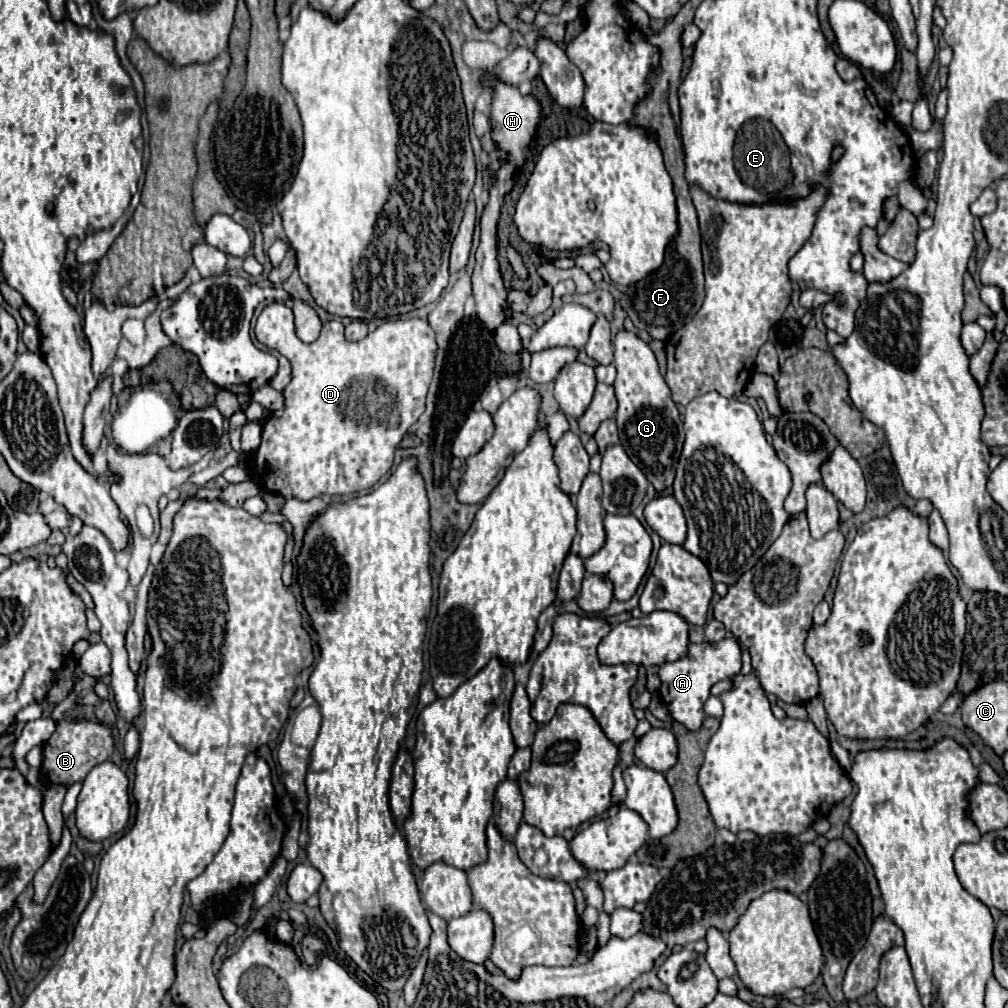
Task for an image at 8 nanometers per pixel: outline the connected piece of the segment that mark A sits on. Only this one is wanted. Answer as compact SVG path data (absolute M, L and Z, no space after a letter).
M725 637L715 645L713 643L691 643L683 659L661 665L659 695L677 723L685 725L689 731L697 731L705 719L703 703L711 695L711 687L723 679L733 679L739 673L739 669L741 669L741 647L737 639Z

